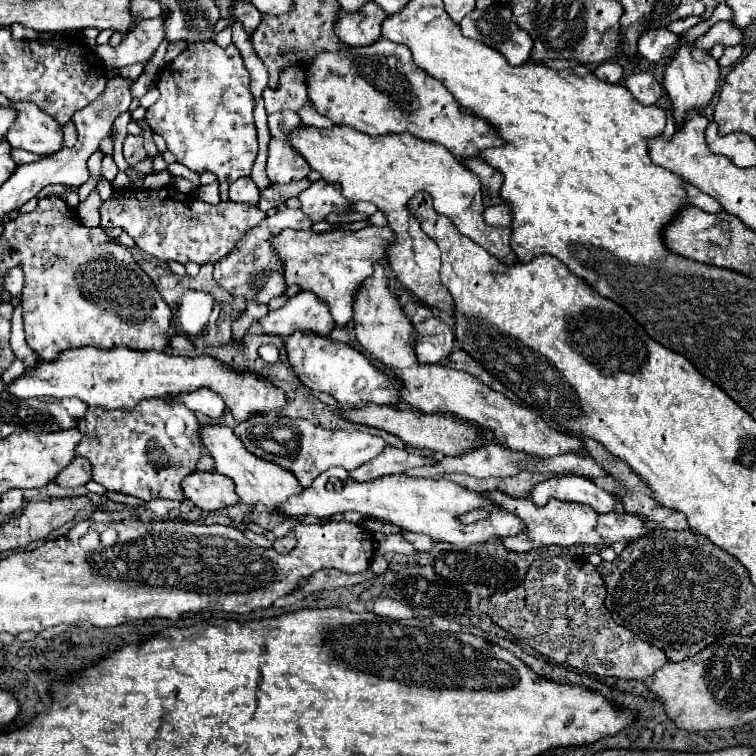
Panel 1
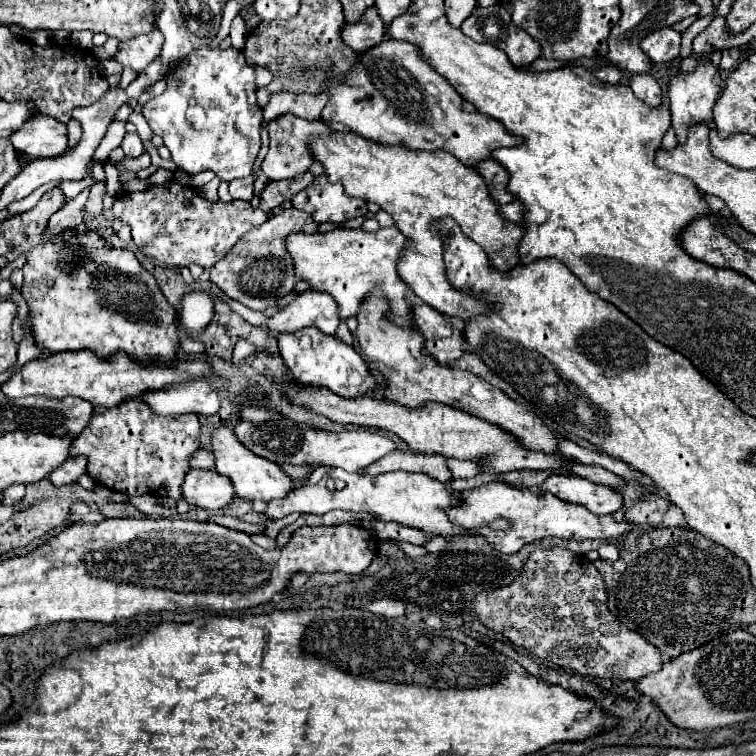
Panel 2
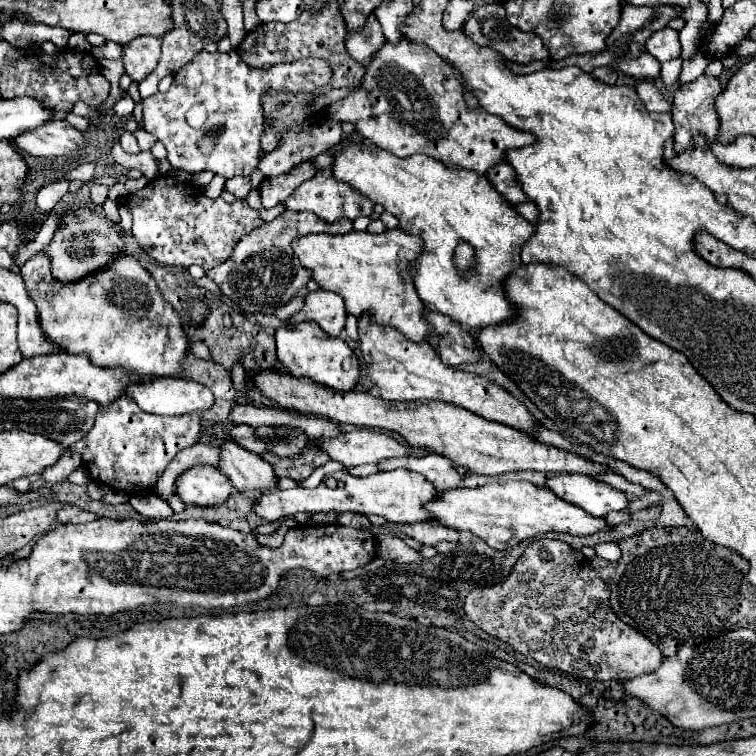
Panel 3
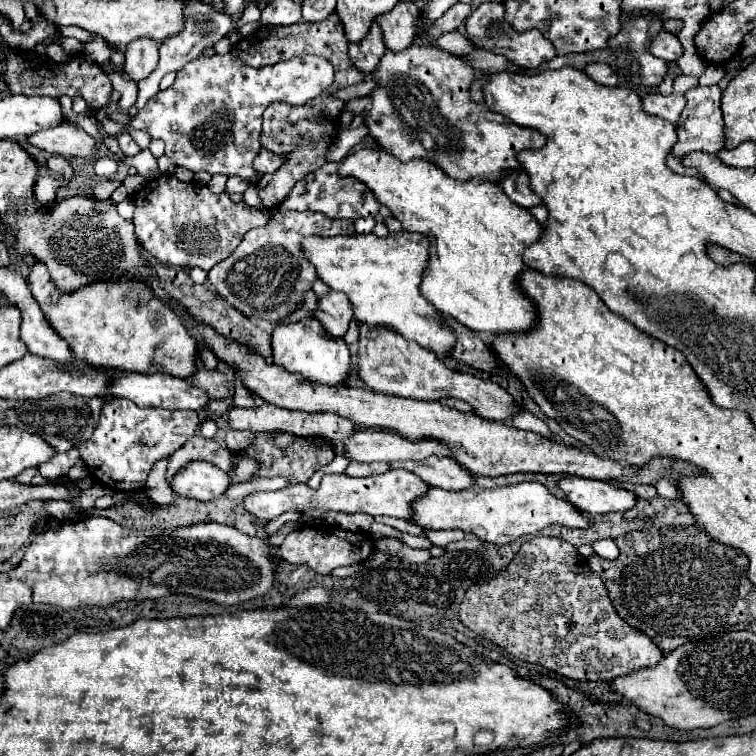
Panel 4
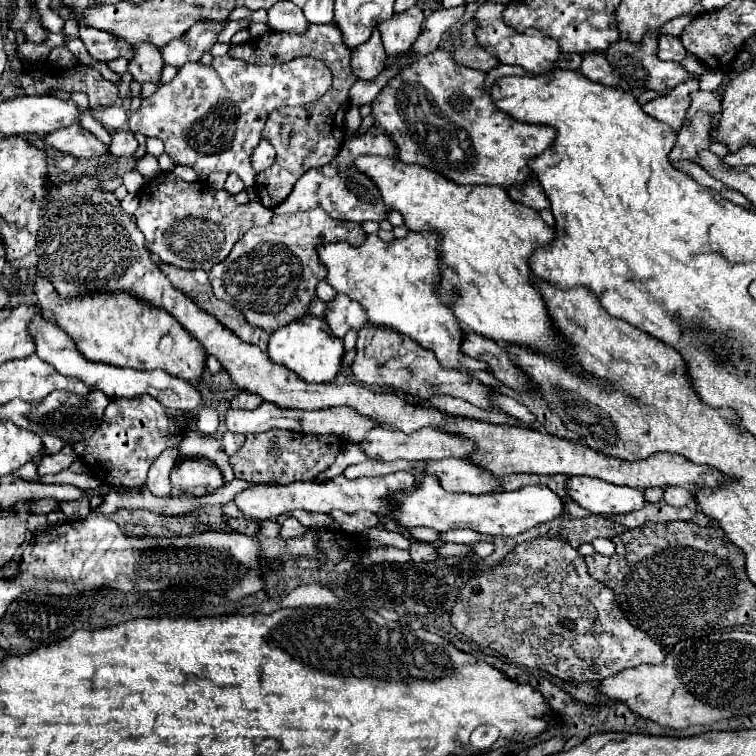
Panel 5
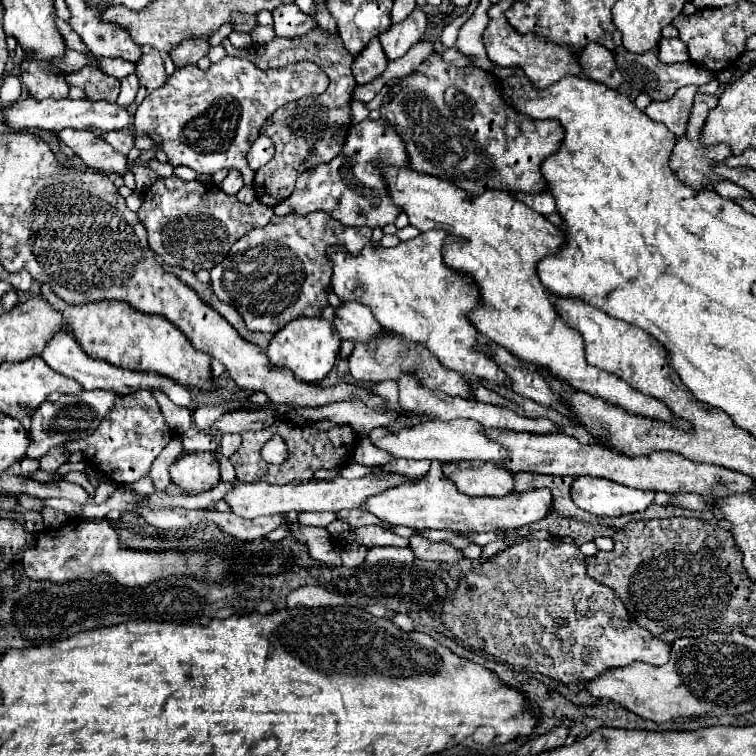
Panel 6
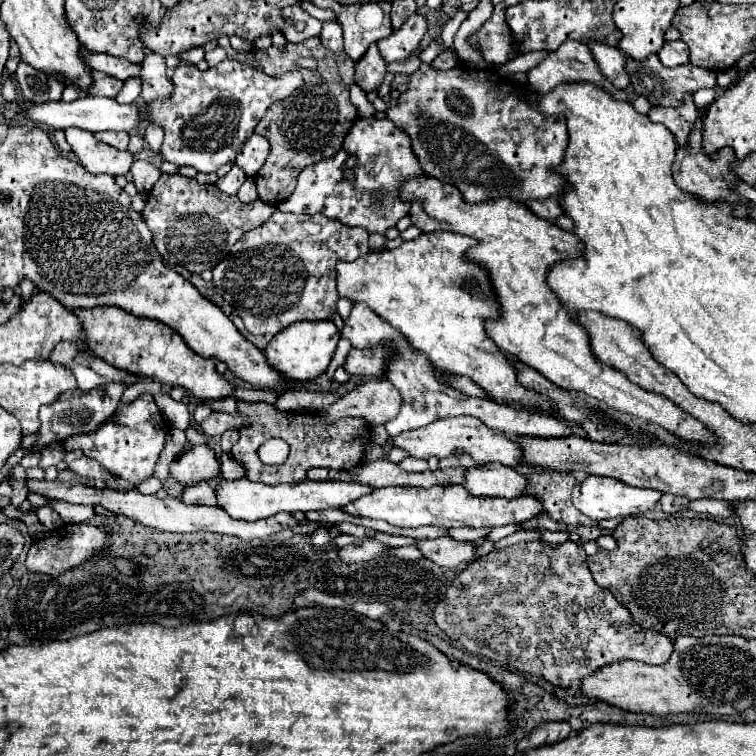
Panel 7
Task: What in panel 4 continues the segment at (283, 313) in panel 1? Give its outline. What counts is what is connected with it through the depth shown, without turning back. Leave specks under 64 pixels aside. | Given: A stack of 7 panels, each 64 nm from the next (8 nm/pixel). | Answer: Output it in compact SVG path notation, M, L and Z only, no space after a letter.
M328 292L328 294L320 296L318 308L312 312L312 316L316 320L320 320L320 324L324 324L324 328L326 328L326 332L336 338L342 338L346 334L348 324L354 318L350 300L340 292Z

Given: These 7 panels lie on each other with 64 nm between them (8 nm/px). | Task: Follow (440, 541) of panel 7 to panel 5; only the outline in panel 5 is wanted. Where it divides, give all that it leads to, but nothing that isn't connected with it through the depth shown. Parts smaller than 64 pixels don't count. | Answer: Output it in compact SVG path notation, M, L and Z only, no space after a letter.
M416 542L408 548L412 562L432 562L438 558L438 552L434 546L426 544L426 542Z

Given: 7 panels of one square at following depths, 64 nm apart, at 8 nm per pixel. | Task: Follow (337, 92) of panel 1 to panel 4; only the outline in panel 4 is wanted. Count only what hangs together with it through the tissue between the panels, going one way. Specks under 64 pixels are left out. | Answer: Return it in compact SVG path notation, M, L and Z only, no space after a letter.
M414 42L400 52L386 50L386 54L376 64L376 70L372 72L372 80L376 80L374 92L362 100L344 102L344 112L362 116L364 126L368 128L368 136L372 136L386 152L394 154L402 162L414 158L426 158L456 180L484 178L496 182L504 176L504 170L520 168L516 160L516 154L520 150L542 148L544 136L538 130L512 124L510 120L506 120L506 116L492 112L486 104L472 102L468 88L474 78L476 78L474 68L470 68L456 56L440 48L434 48L430 44Z

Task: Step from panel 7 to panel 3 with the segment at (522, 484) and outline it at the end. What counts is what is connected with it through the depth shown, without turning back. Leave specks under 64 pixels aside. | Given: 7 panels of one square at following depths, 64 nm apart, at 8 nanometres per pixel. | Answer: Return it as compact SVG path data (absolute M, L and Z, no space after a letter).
M426 454L422 458L414 458L414 456L400 456L400 458L392 458L392 460L382 460L376 464L378 470L396 470L396 468L406 468L410 472L418 472L424 478L428 478L440 492L452 490L452 488L460 488L460 474L456 474L452 460L440 456L440 454Z

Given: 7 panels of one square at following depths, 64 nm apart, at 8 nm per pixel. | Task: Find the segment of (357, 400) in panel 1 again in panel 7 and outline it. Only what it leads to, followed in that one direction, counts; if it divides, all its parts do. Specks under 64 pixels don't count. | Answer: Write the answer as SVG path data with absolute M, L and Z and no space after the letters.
M302 320L302 322L296 322L292 326L284 328L284 332L278 332L266 346L264 356L266 356L268 364L272 368L276 368L278 372L282 372L286 378L306 382L306 380L314 380L326 372L326 368L332 362L338 340L340 340L340 330L330 320L318 320L318 322Z

